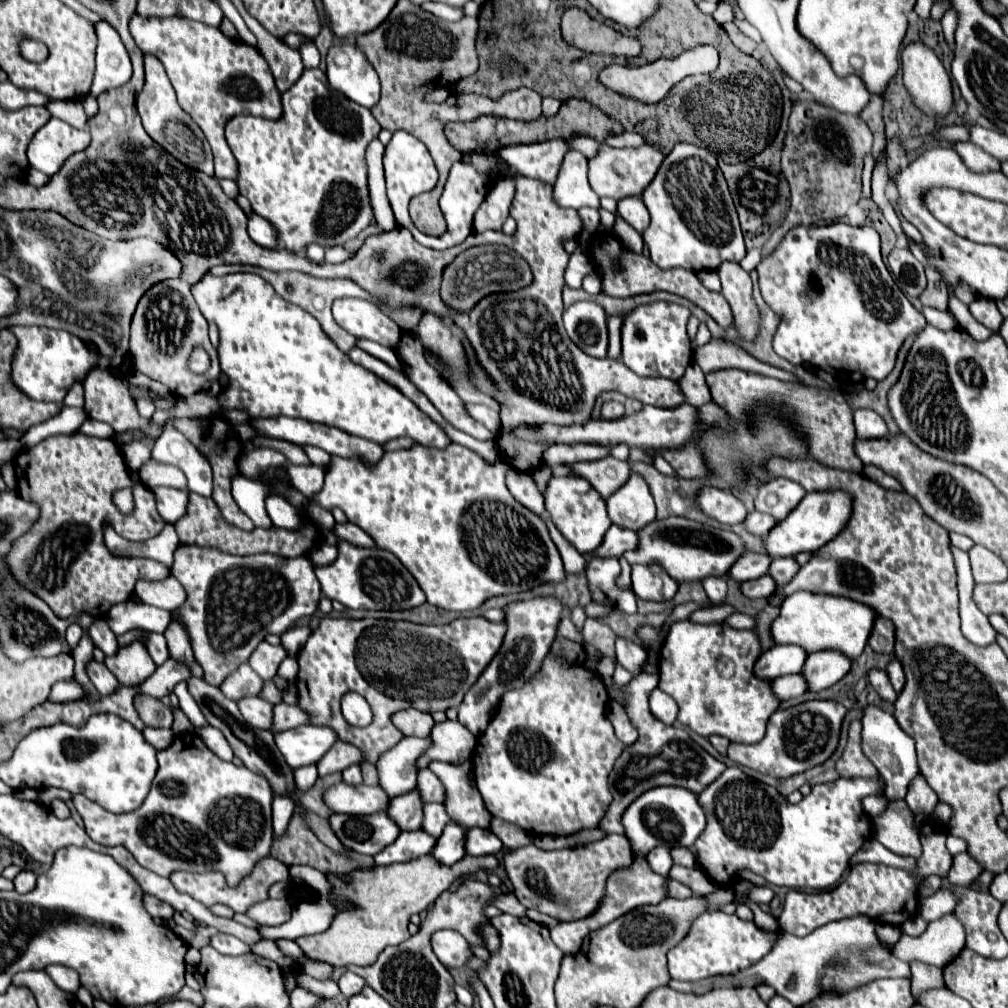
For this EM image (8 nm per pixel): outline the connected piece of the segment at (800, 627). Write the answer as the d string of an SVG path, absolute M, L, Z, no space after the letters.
M795 592L789 598L795 602L783 602L779 618L773 622L773 640L777 644L797 644L803 646L809 654L825 648L833 648L845 652L851 660L855 660L863 648L865 640L871 634L877 612L867 608L865 604L831 594L815 594L815 592Z

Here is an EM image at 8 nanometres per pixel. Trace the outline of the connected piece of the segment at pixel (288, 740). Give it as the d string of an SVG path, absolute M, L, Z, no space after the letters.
M307 724L275 734L275 744L293 770L319 762L335 742L337 734L331 728L313 728Z

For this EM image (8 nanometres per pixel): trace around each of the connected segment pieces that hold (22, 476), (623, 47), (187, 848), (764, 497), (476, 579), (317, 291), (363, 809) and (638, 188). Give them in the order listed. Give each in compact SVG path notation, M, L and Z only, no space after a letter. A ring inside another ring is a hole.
M81 432L49 436L45 442L27 450L15 460L15 472L21 496L41 506L41 518L29 534L13 544L13 552L7 556L7 564L17 580L21 580L21 584L25 584L25 588L29 588L33 594L41 596L41 600L45 600L55 614L61 618L71 618L81 612L91 612L93 618L105 618L113 604L129 600L138 579L157 581L169 576L170 570L161 563L146 558L115 556L105 546L103 524L113 526L113 530L127 540L149 540L163 530L157 528L163 526L163 520L159 518L153 492L142 483L134 484L128 477L125 462L119 456L119 446L113 440L91 438ZM126 487L132 487L135 498L135 512L131 516L123 516L119 510L113 510L111 500L115 490Z
M569 8L561 18L562 36L569 44L595 54L611 56L637 56L641 42L633 36L623 36L607 24L593 20L581 8Z
M183 734L157 754L159 770L143 804L125 814L105 812L85 796L75 796L73 804L85 822L85 830L97 844L123 846L133 858L157 876L175 870L221 872L229 884L237 884L253 864L269 854L271 800L273 790L265 776L237 768L205 748L197 734Z
M771 478L759 488L755 498L755 510L767 512L777 520L783 520L803 500L805 494L807 492L803 490L803 486L789 478ZM769 496L775 496L777 502L771 504Z
M417 444L409 450L387 452L385 460L381 460L373 472L361 468L357 460L337 460L337 456L333 456L325 474L325 486L313 500L327 510L341 506L347 520L365 530L377 548L395 554L401 564L409 568L429 604L465 612L479 608L491 596L523 592L533 588L533 584L541 584L541 580L561 580L565 574L545 522L527 508L521 508L505 488L507 470L511 470L509 464L501 460L489 464L459 444L449 444L443 450Z
M222 264L213 267L210 273L214 276L223 276L227 274L235 274L237 272L251 272L251 274L259 274L263 280L267 280L279 296L283 296L285 300L301 306L305 312L309 312L313 318L319 320L324 332L331 338L336 346L345 353L348 353L355 345L356 338L351 336L348 332L345 332L338 324L333 320L332 304L335 298L341 298L341 296L357 296L357 298L363 298L370 302L373 302L380 308L380 310L389 314L393 320L397 320L397 324L401 324L401 328L415 328L415 322L417 322L417 316L415 316L415 310L399 310L399 312L391 312L391 309L386 308L381 303L378 303L370 294L365 294L363 288L357 288L351 280L321 280L321 278L311 278L309 274L301 274L301 272L271 272L271 270L261 270L261 268L255 268L255 266L241 266L241 264Z
M339 782L323 792L323 802L335 814L369 814L377 812L377 808L385 808L389 798L385 792L381 792L379 786L351 786Z
M641 144L637 148L605 148L601 146L601 152L589 160L589 184L595 188L597 196L609 196L613 200L621 200L627 196L641 196L643 190L651 184L655 178L661 162L663 162L661 150L657 150L651 144Z

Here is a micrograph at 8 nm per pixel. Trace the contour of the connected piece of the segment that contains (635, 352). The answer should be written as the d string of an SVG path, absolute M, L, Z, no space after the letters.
M653 302L635 308L627 314L623 324L623 362L637 376L651 378L667 378L667 376L683 376L685 368L691 364L693 350L691 340L687 336L687 320L691 312L679 304Z

